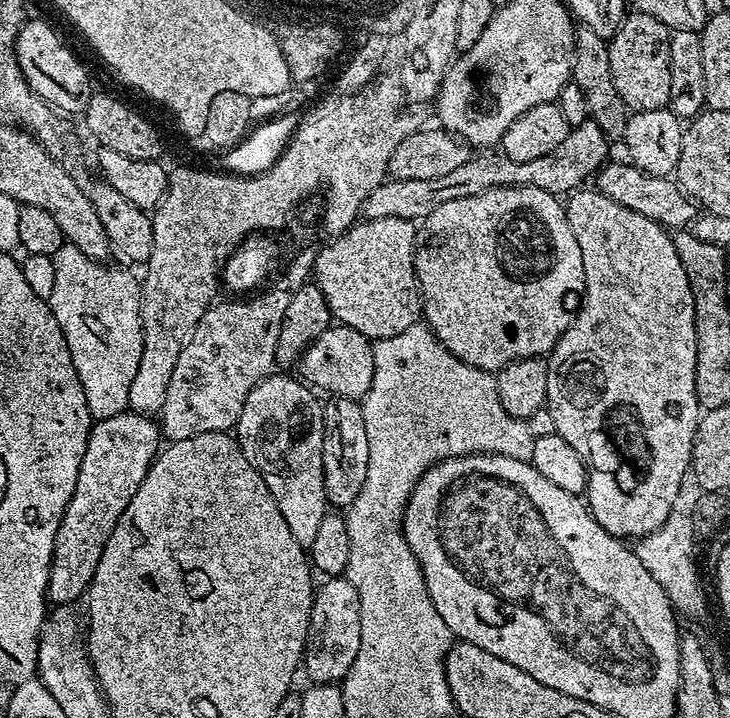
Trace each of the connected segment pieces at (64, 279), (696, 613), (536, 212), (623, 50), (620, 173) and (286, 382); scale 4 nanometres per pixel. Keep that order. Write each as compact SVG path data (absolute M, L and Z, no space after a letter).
M67 242L52 256L55 279L54 290L50 292L48 304L52 308L54 318L58 318L58 326L66 338L66 346L70 350L70 358L74 362L74 370L78 374L78 382L82 382L82 394L86 394L86 406L88 414L93 421L114 418L114 414L122 414L129 411L128 403L130 402L130 386L134 383L134 374L138 374L138 362L142 359L142 318L140 317L140 290L141 285L135 280L130 273L124 268L111 268L111 263L92 260L78 246Z
M674 510L671 512L666 518L666 522L662 522L662 526L658 530L654 530L648 536L639 537L638 555L642 566L646 566L646 570L650 570L654 582L658 582L666 590L672 607L676 609L681 617L689 616L692 620L704 620L708 616L708 604L704 601L704 588L700 585L700 568L696 565L698 541L692 529L691 515L687 511L680 511Z
M506 186L486 190L486 194L474 194L474 198L454 198L454 202L442 202L438 210L424 217L419 229L416 245L416 280L420 284L423 323L436 335L438 342L442 342L442 346L446 346L446 350L450 350L450 354L454 354L462 362L493 374L515 360L535 356L547 357L562 338L562 334L566 334L572 319L576 317L576 311L584 302L582 249L578 247L578 238L574 238L574 230L570 230L564 204L557 197L546 194L546 190L538 190L534 186Z
M633 11L625 15L624 24L607 41L610 74L622 102L632 112L668 108L670 98L670 29L650 14Z
M609 162L596 173L594 184L599 192L606 194L606 198L614 198L614 202L618 202L620 206L626 206L626 210L634 210L645 218L658 222L665 230L684 230L691 225L688 223L698 213L698 205L692 197L687 196L675 179L646 174L631 162L623 163Z
M269 374L250 390L234 435L240 442L242 454L259 470L274 502L278 502L278 510L282 518L286 518L290 534L307 550L314 542L322 518L330 510L322 470L324 406L321 397L303 379L288 376L292 374L276 375Z

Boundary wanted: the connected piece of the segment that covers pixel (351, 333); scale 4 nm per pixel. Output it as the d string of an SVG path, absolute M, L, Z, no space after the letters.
M339 322L333 323L304 351L298 361L299 375L313 389L328 396L341 396L351 400L363 401L374 382L374 350L373 341L367 336L358 334L350 326Z

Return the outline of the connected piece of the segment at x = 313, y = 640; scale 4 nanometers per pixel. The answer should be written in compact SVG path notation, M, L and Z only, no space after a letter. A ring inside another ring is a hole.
M334 576L323 581L324 585L317 587L312 593L312 605L310 606L310 626L308 627L308 637L306 638L306 646L304 647L304 658L302 661L303 671L308 671L309 681L318 684L335 684L343 681L347 676L350 666L354 666L354 658L358 658L358 646L362 638L362 602L358 598L358 590L344 576Z

